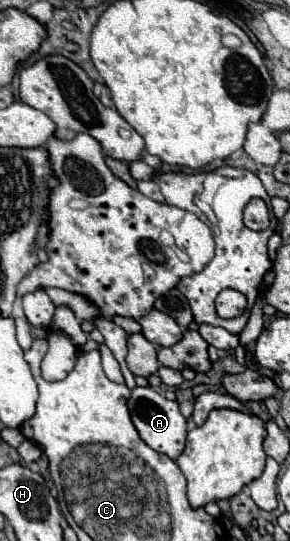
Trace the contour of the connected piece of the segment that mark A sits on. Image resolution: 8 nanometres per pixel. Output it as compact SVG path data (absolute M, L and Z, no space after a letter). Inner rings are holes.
M135 387L131 391L131 397L127 401L131 421L135 429L139 431L139 437L155 451L169 455L171 459L177 459L185 447L185 437L187 437L187 421L179 411L177 401L165 399L161 393L157 393L151 387Z

